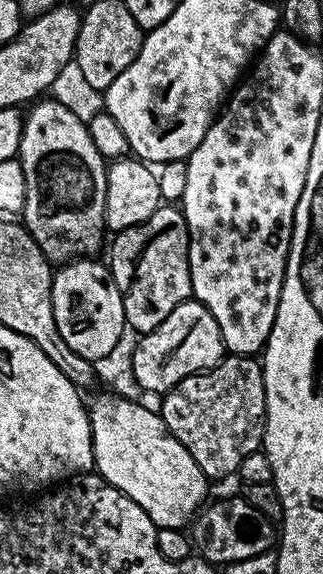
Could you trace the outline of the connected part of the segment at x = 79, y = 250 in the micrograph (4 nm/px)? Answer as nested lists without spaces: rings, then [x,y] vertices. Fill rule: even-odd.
[[[39,99],[29,109],[31,112],[25,113],[22,121],[22,137],[16,159],[21,162],[24,170],[26,201],[20,220],[50,263],[61,266],[79,258],[93,257],[97,253],[94,251],[102,244],[102,232],[107,231],[104,222],[104,198],[108,161],[92,143],[92,134],[88,134],[86,129],[87,121],[81,120],[68,105],[61,104],[58,100],[46,99]]]

